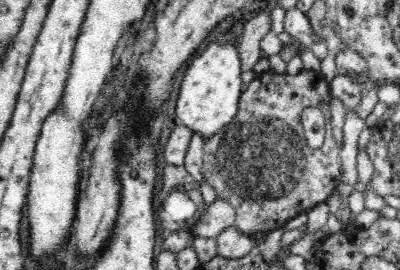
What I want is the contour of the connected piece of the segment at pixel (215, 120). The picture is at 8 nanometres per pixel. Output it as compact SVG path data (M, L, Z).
M238 40L234 43L225 42L224 46L220 42L206 42L200 54L193 57L185 67L175 108L176 124L185 125L187 130L206 141L230 123L238 110L243 84L237 46Z

